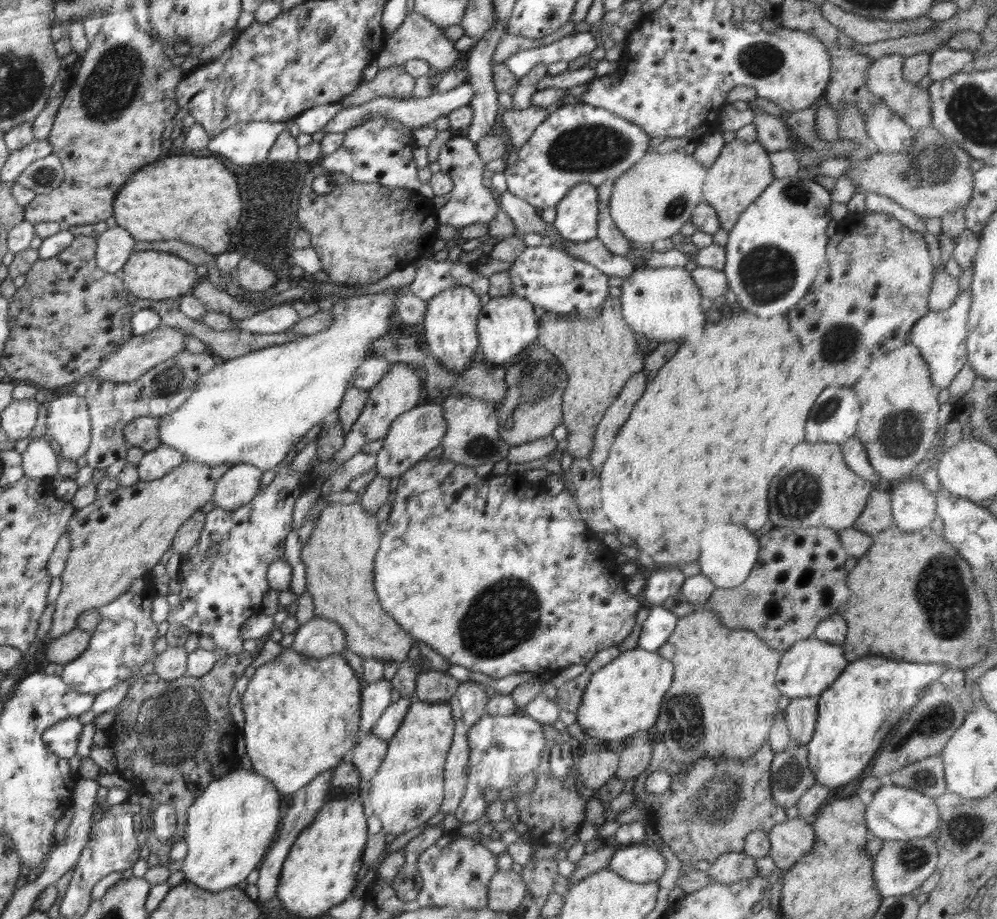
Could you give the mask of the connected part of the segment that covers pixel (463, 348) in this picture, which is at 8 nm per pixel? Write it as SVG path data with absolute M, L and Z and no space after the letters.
M470 287L449 288L427 301L426 314L422 320L424 334L428 350L442 366L464 373L472 357L478 354L477 320L482 307L479 294Z

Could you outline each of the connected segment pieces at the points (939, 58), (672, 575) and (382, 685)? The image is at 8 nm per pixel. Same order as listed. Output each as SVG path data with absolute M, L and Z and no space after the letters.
M946 45L932 53L928 78L934 81L944 80L960 71L966 70L975 58L970 51L951 50Z
M681 566L662 567L650 574L640 600L650 607L661 606L664 600L681 590L684 581Z
M386 679L371 682L364 685L361 694L361 719L357 736L357 744L361 736L366 736L371 732L371 726L383 714L386 707L391 703L390 692L392 684Z

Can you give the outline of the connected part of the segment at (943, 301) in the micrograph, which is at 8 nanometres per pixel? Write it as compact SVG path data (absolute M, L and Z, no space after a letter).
M942 264L933 272L934 278L928 297L930 311L946 310L961 291L957 277L950 276Z

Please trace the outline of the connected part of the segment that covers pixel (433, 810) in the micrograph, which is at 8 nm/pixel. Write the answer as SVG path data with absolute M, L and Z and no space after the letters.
M414 700L400 728L388 741L387 753L370 779L368 813L378 816L385 833L402 834L427 822L439 811L444 796L445 762L455 734L448 702Z

